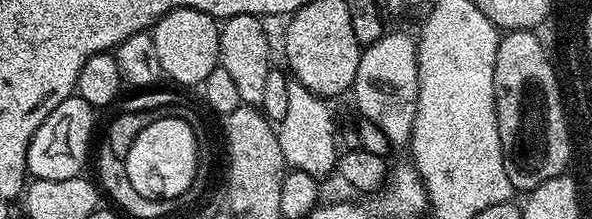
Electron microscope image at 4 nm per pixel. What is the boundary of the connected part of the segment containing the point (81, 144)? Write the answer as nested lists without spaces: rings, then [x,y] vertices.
[[[73,94],[58,109],[54,109],[38,125],[38,133],[28,146],[28,174],[32,179],[66,181],[83,172],[84,162],[89,162],[88,146],[92,143],[92,126],[96,123],[97,112],[79,95]]]

